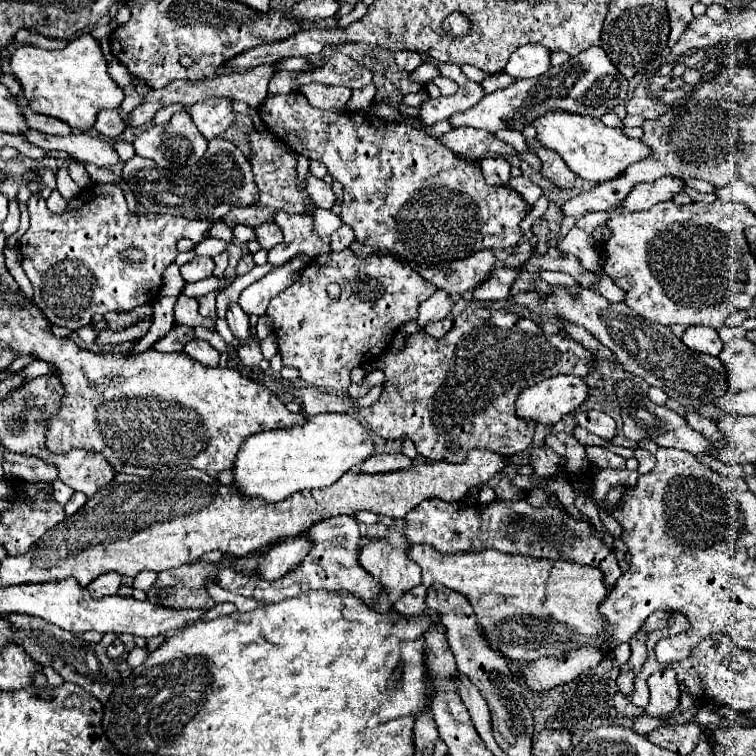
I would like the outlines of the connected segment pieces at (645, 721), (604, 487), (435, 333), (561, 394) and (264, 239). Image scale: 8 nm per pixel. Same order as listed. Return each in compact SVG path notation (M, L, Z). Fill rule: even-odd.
M640 715L640 717L632 719L632 731L640 733L640 735L648 735L656 727L660 727L660 719L652 719L648 715Z
M602 469L596 477L592 477L594 489L592 497L600 503L606 501L606 493L612 485L625 485L626 487L634 486L638 479L638 471L630 469Z
M442 319L442 321L436 321L436 323L428 323L428 327L424 327L424 333L428 333L430 337L444 337L450 329L452 329L452 321L450 319Z
M556 375L520 393L516 413L536 423L556 423L588 399L588 385L576 375Z
M275 223L262 224L254 229L261 247L272 249L272 245L282 242L282 231Z

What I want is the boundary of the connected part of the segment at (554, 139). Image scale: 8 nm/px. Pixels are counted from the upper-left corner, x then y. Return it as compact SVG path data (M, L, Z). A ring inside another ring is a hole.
M546 111L532 125L538 131L536 139L544 147L560 153L566 165L570 167L570 171L594 183L614 179L616 175L624 173L624 169L630 163L640 161L648 155L648 147L640 139L630 139L622 133L622 129L606 127L600 119L588 117L588 115L578 115L568 111Z

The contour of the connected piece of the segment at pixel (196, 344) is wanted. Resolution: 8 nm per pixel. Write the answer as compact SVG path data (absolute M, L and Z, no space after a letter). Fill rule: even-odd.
M192 339L184 345L184 353L190 357L190 359L196 359L198 363L206 365L206 367L216 367L218 365L218 359L220 359L220 353L204 339Z

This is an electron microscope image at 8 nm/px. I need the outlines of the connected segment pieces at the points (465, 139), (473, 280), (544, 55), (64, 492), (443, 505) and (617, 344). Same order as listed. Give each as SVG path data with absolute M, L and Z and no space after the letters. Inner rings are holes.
M460 127L452 129L450 133L444 133L436 137L444 147L448 147L452 153L468 159L468 161L480 161L486 153L496 155L514 155L514 149L500 141L496 135L484 129L474 127Z
M476 251L468 259L460 259L456 263L442 263L440 267L412 267L424 279L428 279L434 287L450 293L452 297L462 297L468 291L474 291L482 285L492 269L496 257L492 251Z
M528 43L518 47L504 71L516 79L530 79L540 77L550 69L550 51L540 43Z
M56 479L52 483L52 489L54 489L54 501L58 501L60 505L66 505L68 499L70 499L70 495L74 493L74 489L68 487L68 485L64 485L60 479Z
M426 499L406 515L406 537L412 543L424 543L440 553L484 551L496 549L502 553L520 553L542 559L576 561L602 569L606 583L616 583L622 575L618 559L598 537L590 533L586 521L576 521L558 507L530 507L526 501L492 501L490 505L470 505L468 501ZM514 513L528 513L528 523L508 523Z
M552 285L550 289L550 295L542 295L536 289L512 295L512 305L552 319L566 319L568 323L584 327L604 347L608 347L616 355L618 363L622 363L630 373L642 377L648 385L660 387L670 399L682 403L690 411L698 411L706 405L712 405L718 397L726 395L728 371L724 363L718 357L690 351L678 337L674 337L670 327L652 323L636 311L628 309L628 305L612 303L600 293L584 289L580 285Z

